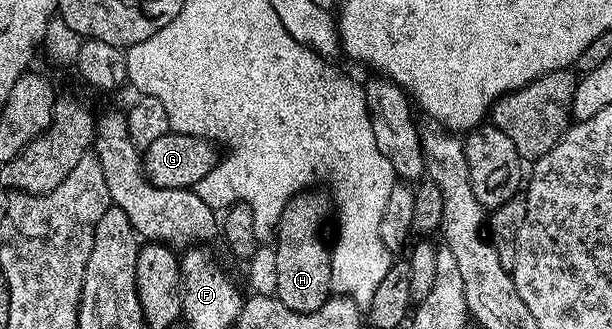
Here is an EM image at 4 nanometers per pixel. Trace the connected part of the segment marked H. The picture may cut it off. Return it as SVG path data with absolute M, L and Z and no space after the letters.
M303 191L286 204L282 218L278 220L273 249L276 255L276 296L284 307L297 313L311 313L330 300L332 294L331 246L322 242L322 225L332 217L332 201L325 192Z

